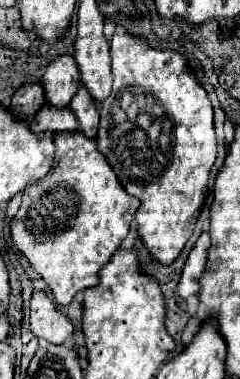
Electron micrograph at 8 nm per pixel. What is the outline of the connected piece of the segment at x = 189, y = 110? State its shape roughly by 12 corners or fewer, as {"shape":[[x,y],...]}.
{"shape":[[115,25],[99,151],[179,257],[215,163],[213,105],[181,53]]}

